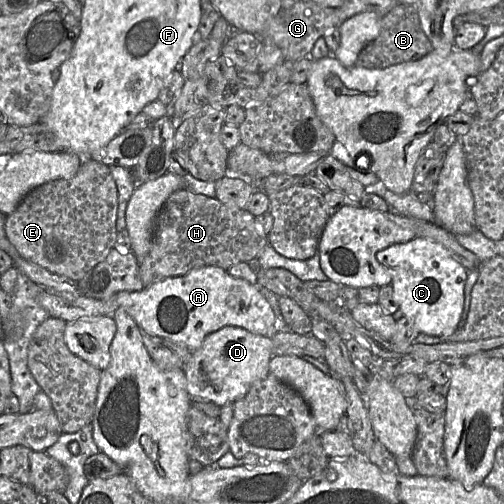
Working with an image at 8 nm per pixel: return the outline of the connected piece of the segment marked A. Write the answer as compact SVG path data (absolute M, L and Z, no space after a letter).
M217 266L196 268L183 276L166 278L142 291L120 291L105 300L81 296L69 301L42 291L38 302L51 317L66 323L84 317L112 316L115 310L123 308L141 330L183 345L191 351L200 348L207 335L225 326L240 327L270 338L277 333L276 315L258 285L242 278L233 278Z

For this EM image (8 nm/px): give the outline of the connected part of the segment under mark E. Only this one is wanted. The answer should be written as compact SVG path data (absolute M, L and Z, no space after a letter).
M92 159L83 160L74 177L51 181L32 190L15 211L6 217L5 231L8 240L24 259L53 274L79 282L95 266L105 261L115 248L117 214L118 190L110 168Z

